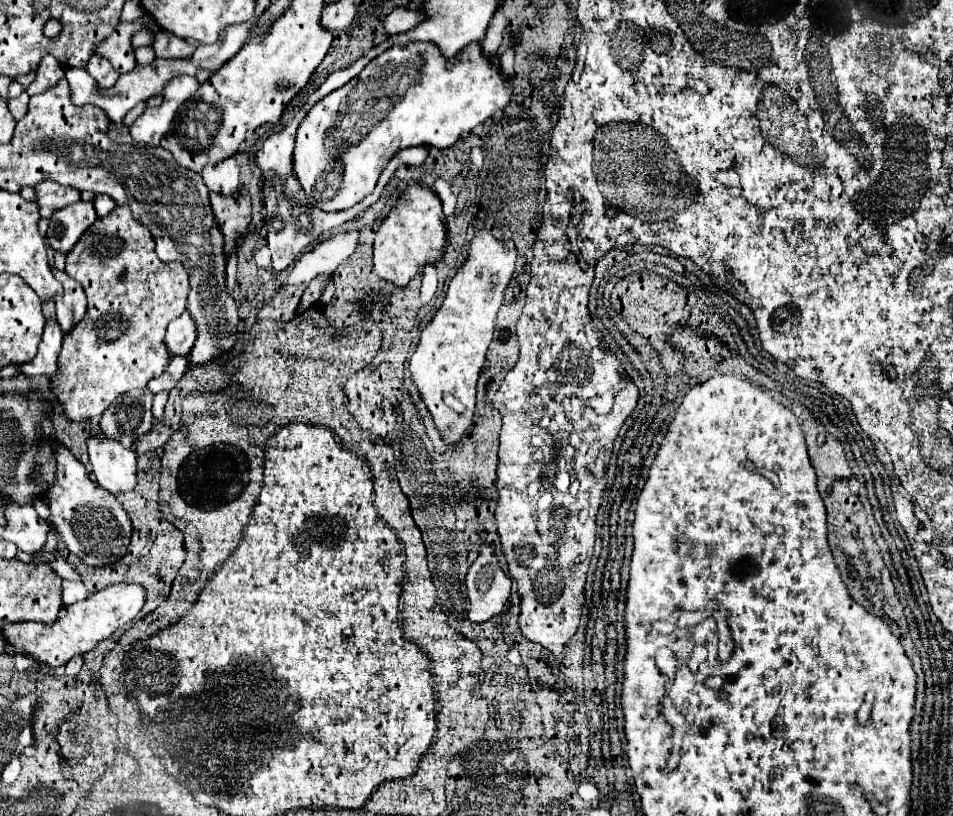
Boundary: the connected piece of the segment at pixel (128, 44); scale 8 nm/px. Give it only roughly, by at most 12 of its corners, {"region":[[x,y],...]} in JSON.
{"region":[[143,15],[120,22],[110,38],[98,44],[120,72],[136,66],[132,36],[155,20]]}

